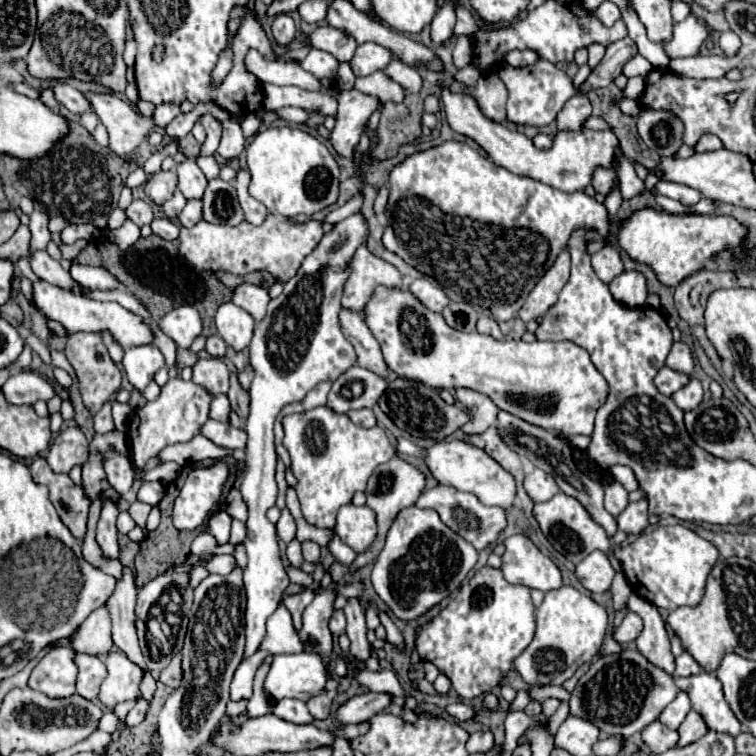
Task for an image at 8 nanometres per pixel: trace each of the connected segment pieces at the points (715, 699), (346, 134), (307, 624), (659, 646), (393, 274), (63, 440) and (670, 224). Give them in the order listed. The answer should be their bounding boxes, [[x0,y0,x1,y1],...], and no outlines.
[[676,671,742,737],[330,89,382,157],[300,589,336,661],[628,593,674,675],[342,247,402,315],[48,427,88,473],[616,209,746,285]]

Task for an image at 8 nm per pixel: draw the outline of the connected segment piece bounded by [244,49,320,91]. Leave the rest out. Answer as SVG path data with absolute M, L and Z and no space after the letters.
M250 49L244 57L246 69L254 73L262 83L274 83L274 85L298 85L308 91L318 91L320 83L318 79L304 71L298 63L282 63L282 61L268 61L264 59L256 49Z

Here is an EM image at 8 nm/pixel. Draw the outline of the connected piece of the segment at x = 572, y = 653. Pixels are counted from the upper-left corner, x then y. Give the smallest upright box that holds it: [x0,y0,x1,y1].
[514,585,608,685]

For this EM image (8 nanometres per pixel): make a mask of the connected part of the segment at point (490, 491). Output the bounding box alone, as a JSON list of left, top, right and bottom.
[424,439,516,509]

